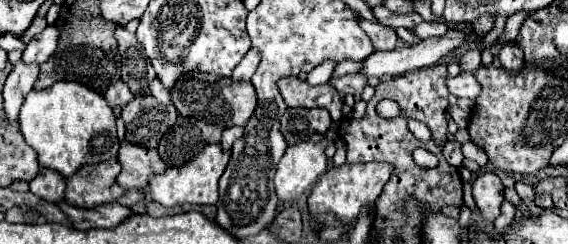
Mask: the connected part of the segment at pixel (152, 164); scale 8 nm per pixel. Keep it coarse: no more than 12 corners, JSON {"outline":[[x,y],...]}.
{"outline":[[121,143],[121,173],[123,189],[147,187],[151,175],[167,165],[157,149]]}

